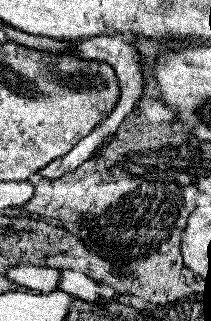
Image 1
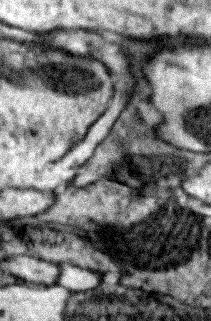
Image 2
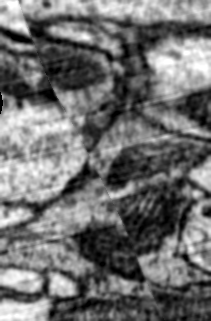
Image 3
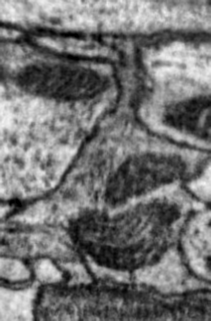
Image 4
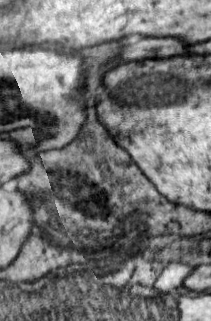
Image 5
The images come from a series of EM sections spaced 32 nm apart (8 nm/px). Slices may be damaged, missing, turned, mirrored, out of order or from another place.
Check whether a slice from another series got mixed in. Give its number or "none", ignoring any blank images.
none

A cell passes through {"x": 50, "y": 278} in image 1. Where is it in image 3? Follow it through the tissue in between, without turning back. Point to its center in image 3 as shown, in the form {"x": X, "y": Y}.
{"x": 25, "y": 282}

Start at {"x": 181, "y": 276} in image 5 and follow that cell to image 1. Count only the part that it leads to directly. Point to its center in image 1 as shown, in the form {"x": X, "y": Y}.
{"x": 77, "y": 284}

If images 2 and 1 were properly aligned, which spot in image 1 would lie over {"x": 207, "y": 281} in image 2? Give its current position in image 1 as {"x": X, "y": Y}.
{"x": 173, "y": 270}

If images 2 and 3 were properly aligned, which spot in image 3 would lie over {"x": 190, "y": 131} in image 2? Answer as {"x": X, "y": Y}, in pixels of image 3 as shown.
{"x": 200, "y": 117}

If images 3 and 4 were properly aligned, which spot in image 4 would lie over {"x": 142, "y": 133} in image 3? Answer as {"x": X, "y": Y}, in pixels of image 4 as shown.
{"x": 148, "y": 142}

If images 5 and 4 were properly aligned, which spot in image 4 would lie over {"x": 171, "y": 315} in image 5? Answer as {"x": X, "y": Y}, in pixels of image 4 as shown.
{"x": 40, "y": 304}

